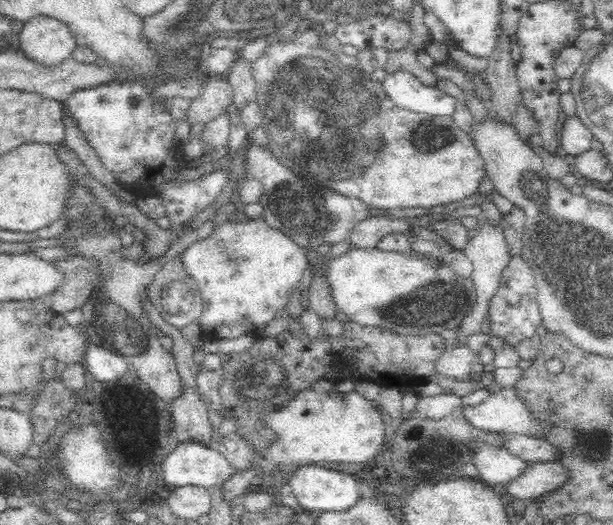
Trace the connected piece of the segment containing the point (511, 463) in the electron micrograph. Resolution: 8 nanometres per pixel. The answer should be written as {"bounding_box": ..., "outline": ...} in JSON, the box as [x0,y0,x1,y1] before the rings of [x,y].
{"bounding_box":[472,445,531,485],"outline":[[[482,445],[473,455],[472,463],[479,471],[478,479],[487,483],[506,485],[520,477],[531,464],[510,453],[506,447]]]}

